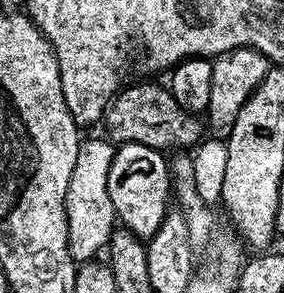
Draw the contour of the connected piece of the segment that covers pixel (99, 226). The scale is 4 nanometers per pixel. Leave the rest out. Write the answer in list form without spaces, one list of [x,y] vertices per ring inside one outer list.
[[[81,144],[78,151],[78,159],[74,163],[74,175],[70,175],[70,187],[66,191],[66,215],[68,216],[69,242],[88,241],[89,254],[96,253],[108,245],[113,230],[118,222],[114,203],[110,203],[110,191],[108,190],[108,176],[110,175],[110,163],[114,159],[116,149],[111,144],[88,145]]]

